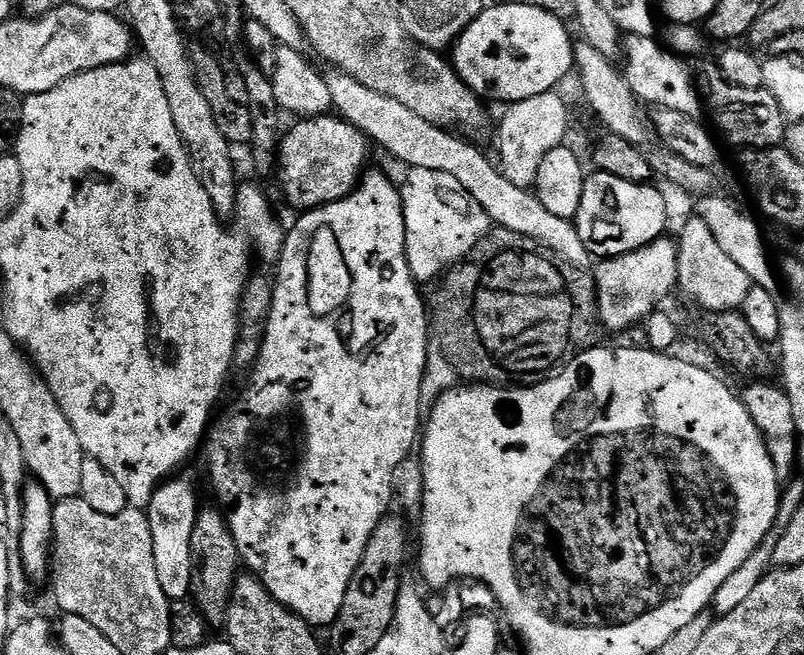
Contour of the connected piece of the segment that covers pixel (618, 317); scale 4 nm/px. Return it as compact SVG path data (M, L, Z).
M661 238L636 252L604 258L595 265L594 287L596 289L596 310L599 323L605 324L612 332L624 332L648 319L672 288L677 287L678 254L675 239Z

